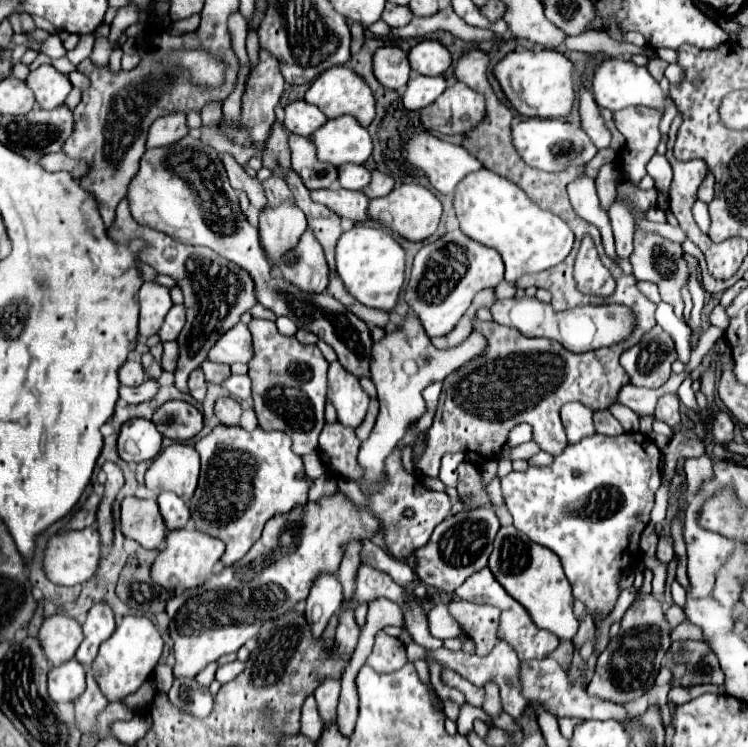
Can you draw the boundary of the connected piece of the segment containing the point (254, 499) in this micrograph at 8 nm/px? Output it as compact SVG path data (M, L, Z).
M222 424L196 444L202 458L202 472L190 500L190 514L198 530L226 544L224 566L238 562L254 546L266 520L308 502L312 480L304 472L302 458L290 446L290 436L284 432L266 432L262 428L248 432L240 426Z

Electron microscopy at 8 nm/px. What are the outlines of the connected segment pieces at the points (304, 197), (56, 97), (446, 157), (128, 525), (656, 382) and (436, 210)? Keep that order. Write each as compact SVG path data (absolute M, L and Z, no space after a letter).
M290 172L286 182L288 182L288 186L290 186L290 190L292 190L294 198L296 198L298 208L306 214L310 230L316 234L318 242L322 244L328 266L334 268L334 246L336 246L336 240L342 234L340 218L336 214L332 214L326 206L316 204L316 202L310 200L310 192L306 190L306 186L302 184L302 180L298 178L296 172Z
M42 64L40 68L30 70L30 74L26 78L26 86L34 92L36 104L46 110L52 110L52 108L64 104L66 96L72 90L68 76L60 74L50 64Z
M422 132L422 134L412 134L408 138L408 142L402 146L402 158L404 158L404 164L406 166L414 166L414 168L420 168L426 178L430 180L430 184L446 194L446 196L452 196L454 194L454 188L456 184L470 172L474 170L480 170L482 164L470 156L462 146L456 146L456 144L448 144L448 142L442 142L438 140L436 136L428 134L428 132Z
M124 498L120 504L120 528L126 538L136 540L144 548L158 548L166 538L166 526L160 516L156 500L140 500L140 498Z
M658 324L620 356L620 364L630 374L630 382L644 388L660 388L670 378L674 360L674 340Z
M372 172L370 186L366 186L362 190L369 199L374 199L370 200L370 206L368 206L368 218L382 224L384 228L400 234L406 240L412 240L412 242L426 240L438 228L438 222L440 222L440 216L442 216L440 200L420 184L402 184L402 186L396 186L396 188L394 188L394 185L395 181L390 176L386 176L382 172Z

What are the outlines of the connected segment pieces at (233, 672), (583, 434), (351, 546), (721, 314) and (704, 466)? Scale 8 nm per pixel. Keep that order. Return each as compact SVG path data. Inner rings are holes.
M240 660L230 662L230 664L224 664L224 666L220 666L218 672L216 672L216 680L220 680L222 684L224 684L224 682L230 682L230 680L232 680L234 676L238 676L242 670L244 670L244 664L242 664Z
M570 402L560 410L562 424L568 436L568 442L580 442L582 438L588 438L590 434L596 434L594 422L592 422L592 410L582 406L580 402Z
M346 542L344 546L344 558L338 570L338 580L344 588L344 598L350 598L350 594L354 592L354 578L360 566L360 548L360 542Z
M716 304L716 306L714 306L714 310L712 310L712 314L710 314L710 322L712 322L714 326L718 326L720 330L726 330L726 328L728 328L730 318L726 316L722 304Z
M700 456L700 458L688 458L684 462L684 470L686 470L686 482L688 482L688 494L696 496L698 490L702 488L702 480L710 480L714 478L714 470L712 470L712 460L708 456Z

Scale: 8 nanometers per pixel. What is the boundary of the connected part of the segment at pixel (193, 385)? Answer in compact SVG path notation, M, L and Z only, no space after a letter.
M196 368L196 370L190 374L188 386L190 386L192 398L196 398L198 402L202 402L204 396L206 396L206 380L204 380L204 374L202 374L200 368Z

